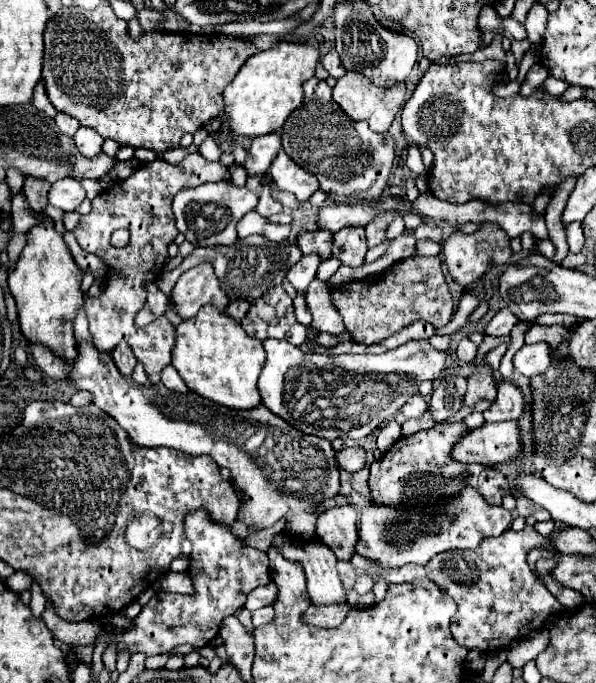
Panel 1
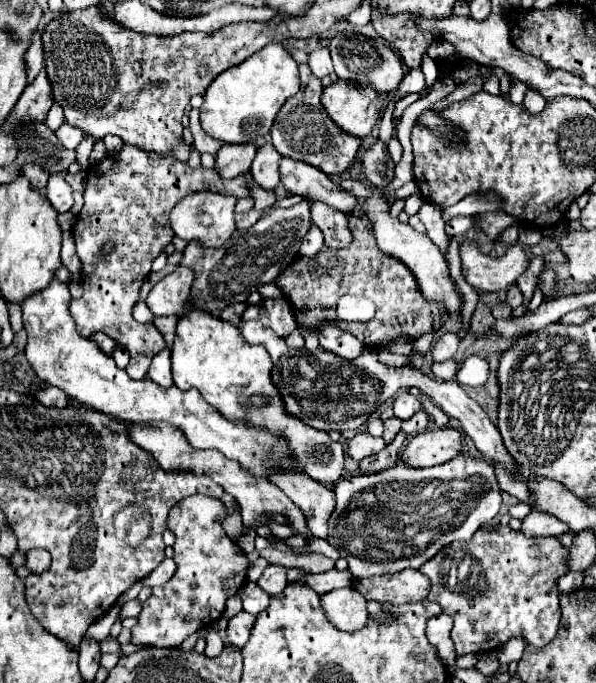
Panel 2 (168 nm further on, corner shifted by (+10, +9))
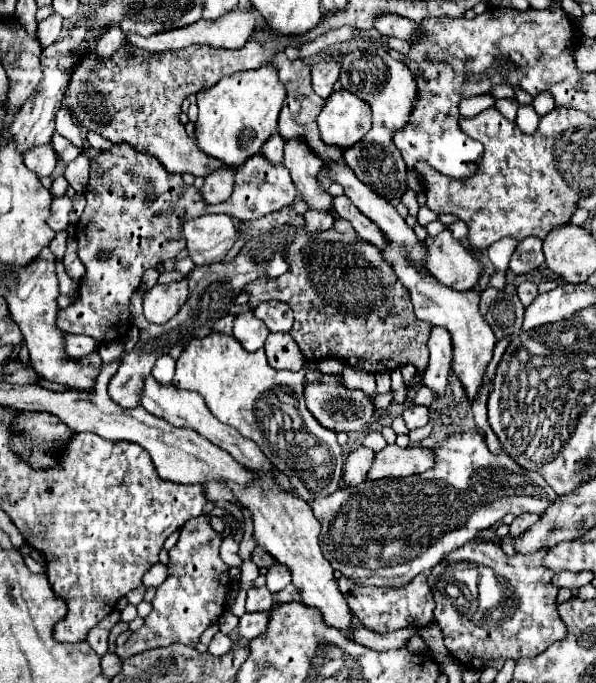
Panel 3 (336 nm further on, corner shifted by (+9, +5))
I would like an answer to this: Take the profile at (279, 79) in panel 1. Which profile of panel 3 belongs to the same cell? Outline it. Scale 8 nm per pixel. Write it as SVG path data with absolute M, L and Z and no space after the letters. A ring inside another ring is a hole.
M272 65L224 77L214 87L200 91L196 95L200 111L194 123L194 137L200 151L220 159L228 167L242 165L248 157L256 155L262 149L272 133L278 131L278 113L284 97L286 89L278 81L278 71L274 71Z

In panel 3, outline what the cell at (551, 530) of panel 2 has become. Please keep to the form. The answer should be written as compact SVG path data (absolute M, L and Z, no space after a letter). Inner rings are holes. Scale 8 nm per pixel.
M520 515L520 517L516 517L516 519L512 521L512 525L510 525L510 535L520 535L520 533L524 533L524 531L526 531L530 525L534 525L538 519L540 519L538 515Z

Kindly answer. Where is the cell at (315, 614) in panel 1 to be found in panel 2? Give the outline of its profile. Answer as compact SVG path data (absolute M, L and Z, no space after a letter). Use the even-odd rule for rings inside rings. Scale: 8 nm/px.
M353 587L323 593L321 607L325 611L325 617L341 631L357 631L365 627L367 621L365 597Z

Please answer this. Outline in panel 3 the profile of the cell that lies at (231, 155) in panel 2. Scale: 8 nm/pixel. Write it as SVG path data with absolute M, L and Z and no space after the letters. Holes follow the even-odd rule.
M220 169L220 171L210 173L204 179L200 193L202 193L202 199L206 201L206 205L212 205L212 203L226 201L232 195L232 187L234 187L234 171Z

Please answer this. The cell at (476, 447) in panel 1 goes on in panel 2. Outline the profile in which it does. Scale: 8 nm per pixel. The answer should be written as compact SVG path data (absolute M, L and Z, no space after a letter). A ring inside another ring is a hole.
M443 427L411 437L401 453L401 459L409 467L435 467L457 457L461 447L463 433L455 427Z

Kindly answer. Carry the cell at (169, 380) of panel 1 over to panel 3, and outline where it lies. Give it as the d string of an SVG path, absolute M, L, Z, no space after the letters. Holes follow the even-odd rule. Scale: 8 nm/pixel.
M162 355L154 369L152 369L152 375L160 381L160 383L172 383L172 377L174 377L174 359L170 355Z

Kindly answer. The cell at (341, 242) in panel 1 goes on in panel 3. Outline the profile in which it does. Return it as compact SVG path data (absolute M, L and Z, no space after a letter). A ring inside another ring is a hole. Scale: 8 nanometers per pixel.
M302 139L286 141L284 165L290 171L302 199L310 203L312 209L330 209L332 197L316 183L316 175L322 171L322 161L318 161L318 155L314 155Z

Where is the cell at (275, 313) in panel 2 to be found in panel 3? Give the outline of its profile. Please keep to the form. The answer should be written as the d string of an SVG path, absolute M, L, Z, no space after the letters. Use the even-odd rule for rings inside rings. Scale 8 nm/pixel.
M266 301L254 309L254 315L262 319L270 331L288 333L292 329L292 311L286 303Z

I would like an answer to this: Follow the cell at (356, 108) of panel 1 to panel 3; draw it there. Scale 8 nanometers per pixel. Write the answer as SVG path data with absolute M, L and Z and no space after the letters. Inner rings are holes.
M342 89L326 99L316 123L326 145L348 149L370 129L372 111L360 97Z

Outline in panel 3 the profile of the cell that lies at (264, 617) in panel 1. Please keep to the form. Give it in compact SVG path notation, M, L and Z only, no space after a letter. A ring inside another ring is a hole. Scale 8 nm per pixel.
M266 587L260 589L250 589L248 591L248 601L246 601L246 611L254 613L254 611L270 611L270 607L274 605L274 599L270 595L270 591L266 591Z

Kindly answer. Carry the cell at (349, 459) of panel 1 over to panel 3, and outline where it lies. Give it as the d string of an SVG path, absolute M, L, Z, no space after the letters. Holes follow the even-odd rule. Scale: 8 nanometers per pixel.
M210 333L206 339L192 339L186 345L180 359L176 361L176 375L172 385L200 393L212 415L240 431L242 437L252 439L270 459L270 463L274 463L274 467L290 479L294 493L298 493L302 499L314 501L318 495L330 495L338 489L338 481L342 477L342 449L336 441L336 433L322 427L306 409L304 371L276 371L268 365L264 349L250 353L232 335Z

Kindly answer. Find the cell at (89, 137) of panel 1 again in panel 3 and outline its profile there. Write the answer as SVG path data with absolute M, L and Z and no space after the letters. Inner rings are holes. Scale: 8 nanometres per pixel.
M58 133L52 135L52 147L54 147L56 155L58 155L64 163L70 163L70 161L74 161L74 159L80 155L80 149L76 149L68 139L64 139L64 137L58 135Z

